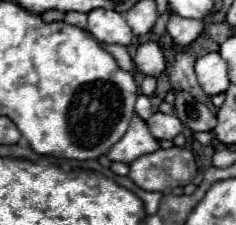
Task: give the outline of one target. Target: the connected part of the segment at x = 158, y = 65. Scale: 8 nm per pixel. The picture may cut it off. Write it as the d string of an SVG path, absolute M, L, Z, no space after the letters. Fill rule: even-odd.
M153 41L143 43L135 55L135 67L145 75L159 77L165 71L165 57L163 57L161 47Z

